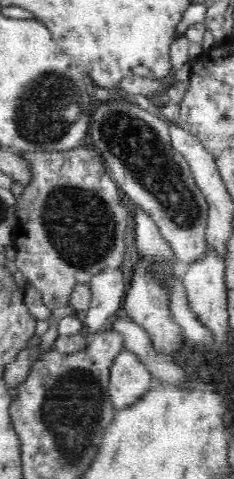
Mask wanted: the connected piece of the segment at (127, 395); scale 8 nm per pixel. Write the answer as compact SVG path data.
M123 346L110 369L108 396L114 411L135 405L152 385L147 368L137 355Z

